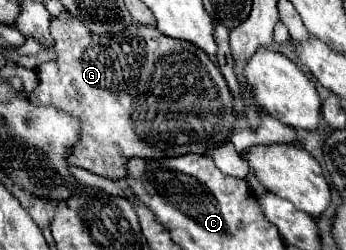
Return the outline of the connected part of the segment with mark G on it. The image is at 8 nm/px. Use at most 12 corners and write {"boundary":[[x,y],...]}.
{"boundary":[[52,19],[32,103],[82,123],[70,163],[210,155],[234,97],[190,41]]}

